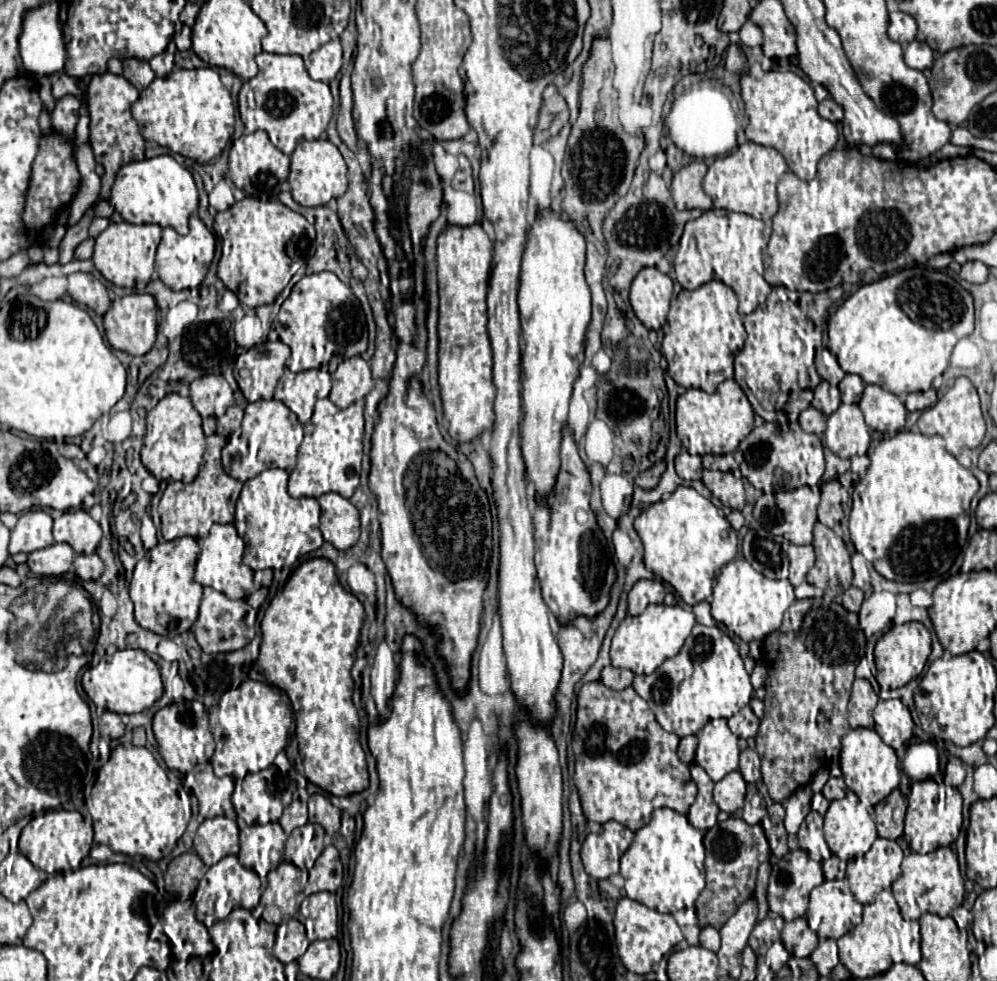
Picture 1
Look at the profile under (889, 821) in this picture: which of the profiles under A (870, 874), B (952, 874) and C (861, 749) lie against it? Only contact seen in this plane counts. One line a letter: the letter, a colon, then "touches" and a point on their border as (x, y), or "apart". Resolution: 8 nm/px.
A: touches (889, 839)
B: apart
C: touches (888, 795)

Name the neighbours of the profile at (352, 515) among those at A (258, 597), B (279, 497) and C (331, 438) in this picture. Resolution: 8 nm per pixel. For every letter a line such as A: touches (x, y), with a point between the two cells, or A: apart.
A: apart
B: touches (321, 519)
C: touches (336, 493)

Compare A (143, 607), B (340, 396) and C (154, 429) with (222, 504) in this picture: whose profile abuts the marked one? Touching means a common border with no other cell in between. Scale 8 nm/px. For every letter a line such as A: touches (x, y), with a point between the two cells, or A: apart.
A: touches (181, 537)
B: apart
C: touches (198, 470)

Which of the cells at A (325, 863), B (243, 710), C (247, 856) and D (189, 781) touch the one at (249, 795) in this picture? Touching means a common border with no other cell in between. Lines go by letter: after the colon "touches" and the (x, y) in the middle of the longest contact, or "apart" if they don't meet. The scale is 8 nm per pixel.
A: apart
B: touches (248, 773)
C: touches (261, 823)
D: touches (232, 802)

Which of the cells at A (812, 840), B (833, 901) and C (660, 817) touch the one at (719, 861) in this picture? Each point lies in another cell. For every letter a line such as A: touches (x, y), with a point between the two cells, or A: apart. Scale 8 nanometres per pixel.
A: apart
B: apart
C: touches (704, 864)

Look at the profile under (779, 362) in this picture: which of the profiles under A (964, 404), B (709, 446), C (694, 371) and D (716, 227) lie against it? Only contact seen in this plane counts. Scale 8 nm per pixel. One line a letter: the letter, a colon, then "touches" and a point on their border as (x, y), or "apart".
A: apart
B: touches (746, 397)
C: touches (741, 347)
D: touches (757, 307)

